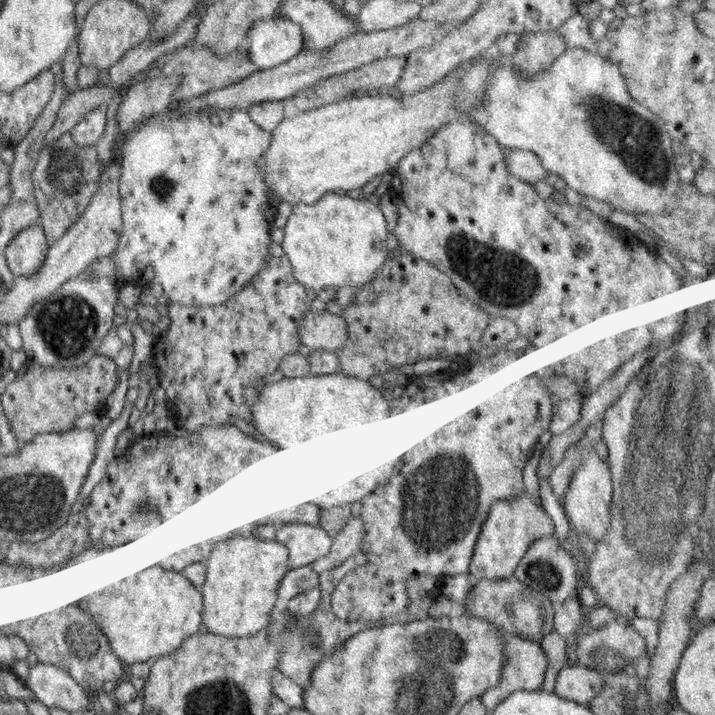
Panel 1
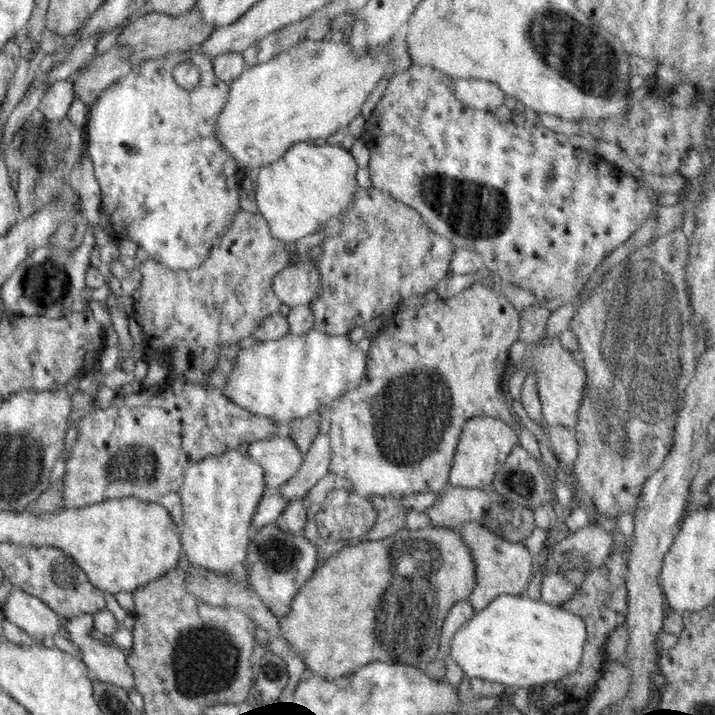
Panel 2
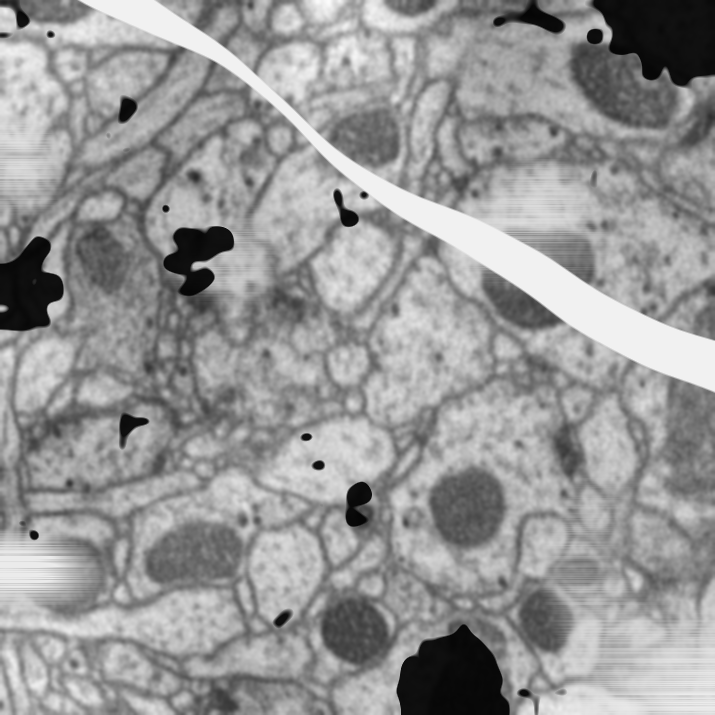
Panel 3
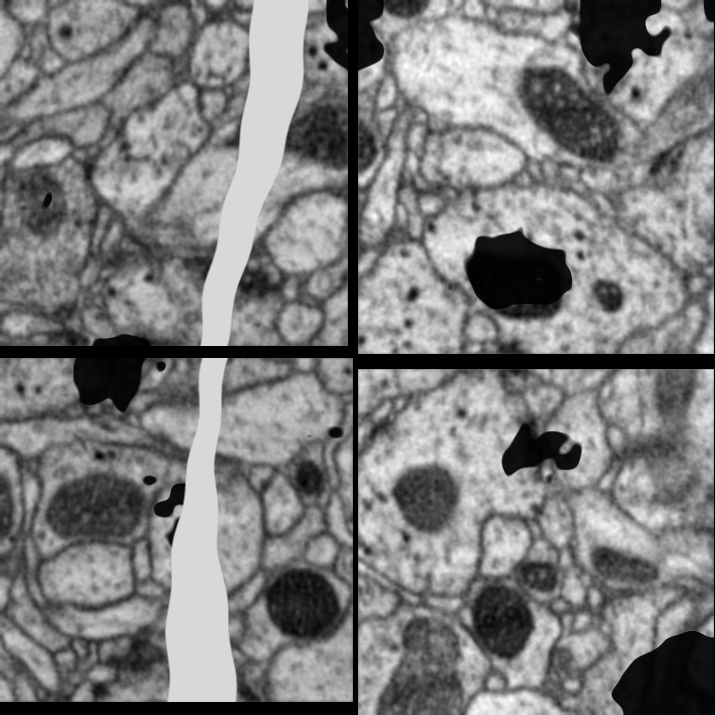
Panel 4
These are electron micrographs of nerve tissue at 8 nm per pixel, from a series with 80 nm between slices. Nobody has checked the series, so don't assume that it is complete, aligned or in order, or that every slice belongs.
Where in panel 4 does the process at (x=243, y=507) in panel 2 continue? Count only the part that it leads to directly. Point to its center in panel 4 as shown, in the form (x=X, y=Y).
(x=226, y=526)

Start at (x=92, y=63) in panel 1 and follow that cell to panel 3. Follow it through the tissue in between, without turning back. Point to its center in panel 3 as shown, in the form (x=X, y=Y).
(x=129, y=74)

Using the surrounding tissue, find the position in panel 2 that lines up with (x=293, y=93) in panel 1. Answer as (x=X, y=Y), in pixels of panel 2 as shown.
(x=260, y=44)

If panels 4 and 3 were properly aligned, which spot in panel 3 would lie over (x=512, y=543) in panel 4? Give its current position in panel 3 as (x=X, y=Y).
(x=546, y=543)

